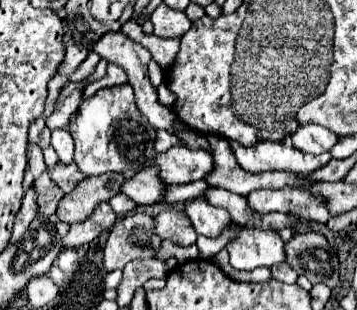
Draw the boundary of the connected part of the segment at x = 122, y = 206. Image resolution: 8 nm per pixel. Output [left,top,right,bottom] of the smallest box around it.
[109,194,137,216]

